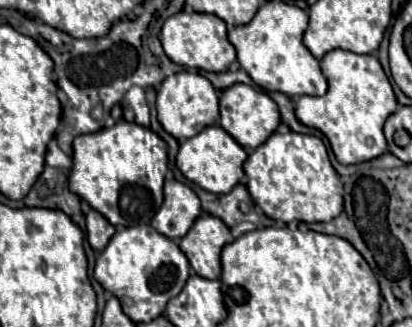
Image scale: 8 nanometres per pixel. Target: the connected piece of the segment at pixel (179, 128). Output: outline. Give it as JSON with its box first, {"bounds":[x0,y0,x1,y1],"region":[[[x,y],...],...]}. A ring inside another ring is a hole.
{"bounds":[157,70,219,142],"region":[[[183,70],[161,84],[157,92],[157,118],[173,138],[183,142],[193,134],[199,134],[205,126],[215,126],[219,122],[219,96],[207,78]]]}

